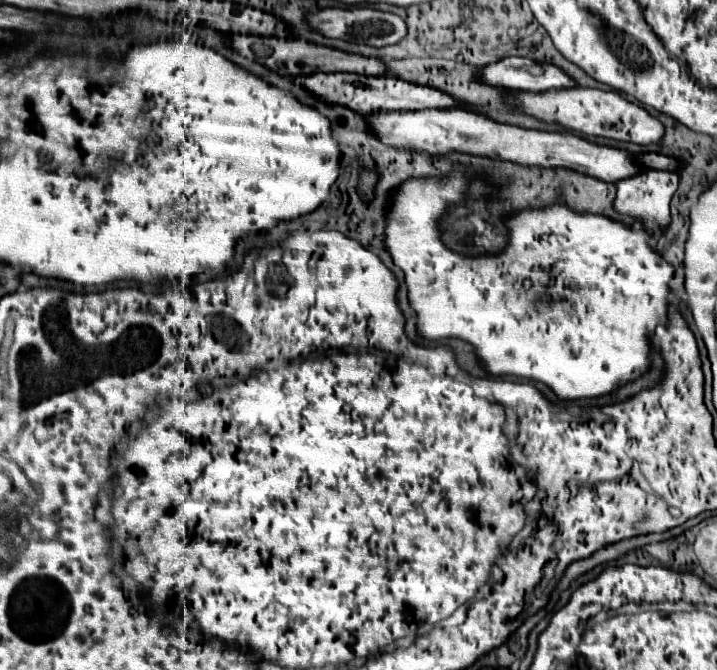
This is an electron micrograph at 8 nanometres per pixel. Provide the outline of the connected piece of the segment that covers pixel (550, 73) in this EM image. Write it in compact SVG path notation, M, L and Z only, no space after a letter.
M504 58L480 68L478 76L490 86L504 86L524 92L546 92L578 88L578 82L554 64L542 64L532 58Z

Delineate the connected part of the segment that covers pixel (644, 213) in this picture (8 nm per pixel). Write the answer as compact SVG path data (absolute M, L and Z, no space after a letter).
M646 170L638 174L638 178L626 178L626 182L616 182L616 200L614 208L620 214L634 216L640 226L646 226L646 230L654 230L656 236L662 234L662 230L668 226L670 216L668 216L668 204L678 190L680 176L676 172L670 174L654 174L654 172L670 172L670 170Z

